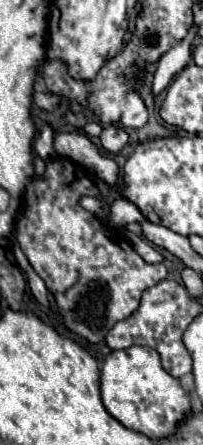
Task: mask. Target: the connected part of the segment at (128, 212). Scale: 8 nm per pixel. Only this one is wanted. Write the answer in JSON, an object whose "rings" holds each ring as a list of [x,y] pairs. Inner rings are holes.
{"rings":[[[120,198],[110,206],[110,222],[118,226],[126,226],[130,222],[144,222],[144,216],[138,210],[138,206],[128,202],[126,198]]]}

